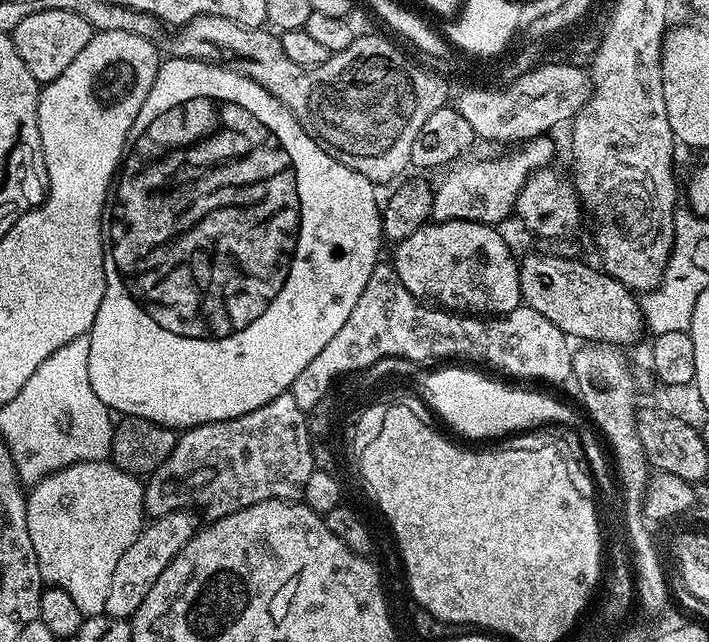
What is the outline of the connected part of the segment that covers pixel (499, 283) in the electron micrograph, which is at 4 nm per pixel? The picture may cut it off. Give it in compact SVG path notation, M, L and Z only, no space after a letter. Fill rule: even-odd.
M442 220L423 224L414 230L414 234L395 245L394 267L398 278L402 278L402 286L425 302L438 302L439 307L447 308L449 312L483 314L485 317L505 316L510 310L521 307L520 265L517 257L512 257L507 242L496 232L499 231L491 224L469 220Z

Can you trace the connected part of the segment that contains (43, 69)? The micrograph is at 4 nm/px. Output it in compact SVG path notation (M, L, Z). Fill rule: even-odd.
M42 10L38 14L30 14L30 18L22 18L10 35L18 50L18 58L26 62L26 70L34 74L36 83L43 86L49 84L90 42L94 29L86 18L78 18L78 14L70 14L70 10Z

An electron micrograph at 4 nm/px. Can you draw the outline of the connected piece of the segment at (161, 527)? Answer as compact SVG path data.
M189 511L171 512L153 519L145 525L130 549L122 554L117 569L114 570L113 581L110 582L109 597L106 598L105 613L116 619L131 619L138 606L142 604L158 575L166 570L166 566L183 550L186 542L198 530L198 523Z

